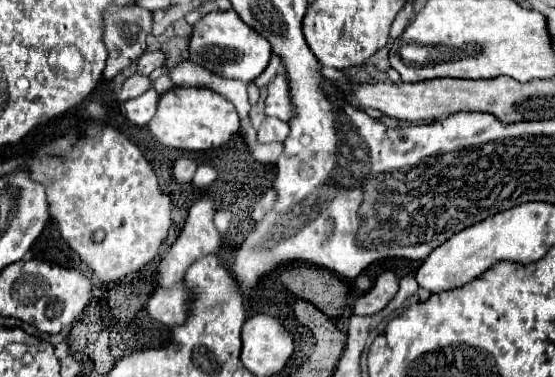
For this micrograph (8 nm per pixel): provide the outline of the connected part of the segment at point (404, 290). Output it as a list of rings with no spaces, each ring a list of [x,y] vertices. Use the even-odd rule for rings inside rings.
[[[403,277],[401,283],[399,283],[399,291],[397,291],[397,295],[395,295],[395,307],[393,307],[393,309],[399,309],[399,307],[403,305],[403,301],[405,301],[407,297],[411,297],[417,289],[419,289],[419,285],[417,285],[415,277]]]

